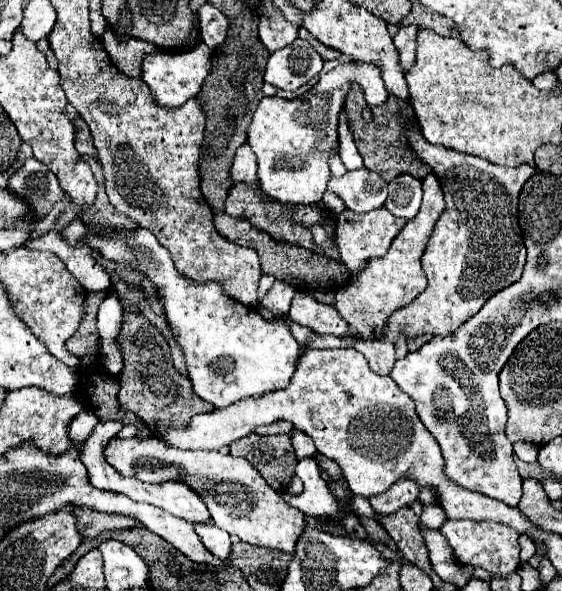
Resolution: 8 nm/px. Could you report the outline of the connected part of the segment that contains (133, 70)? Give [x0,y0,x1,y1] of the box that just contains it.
[102,30,160,78]

